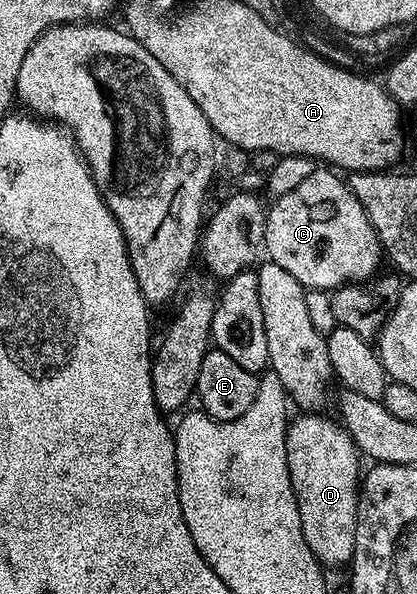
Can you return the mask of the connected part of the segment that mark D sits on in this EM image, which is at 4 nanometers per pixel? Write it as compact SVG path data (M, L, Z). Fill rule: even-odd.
M320 413L293 418L287 433L287 468L295 489L303 537L321 566L347 566L357 537L357 501L362 479L360 454L343 426Z

